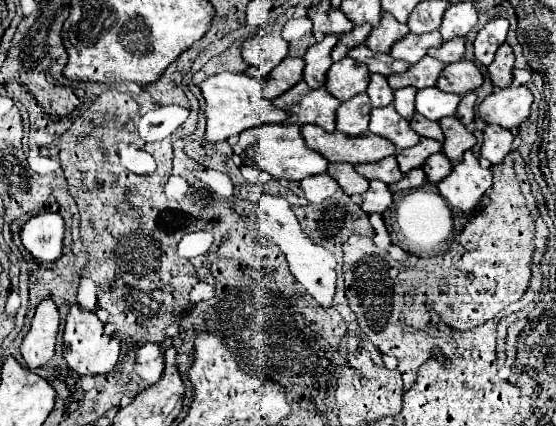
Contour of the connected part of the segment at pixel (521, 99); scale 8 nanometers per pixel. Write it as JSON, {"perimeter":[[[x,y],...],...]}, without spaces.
{"perimeter":[[[507,86],[495,90],[479,104],[479,116],[489,124],[499,124],[507,130],[519,128],[529,116],[533,94],[527,86]]]}

